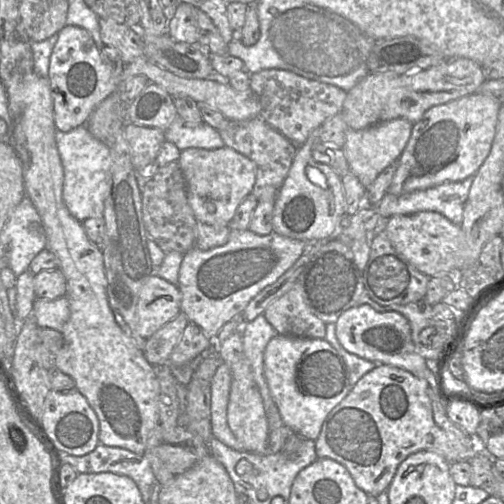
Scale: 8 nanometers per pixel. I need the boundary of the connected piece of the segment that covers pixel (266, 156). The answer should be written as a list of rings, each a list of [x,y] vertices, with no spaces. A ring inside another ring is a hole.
[[[198,103],[198,106],[203,123],[219,131],[226,147],[232,148],[255,162],[257,170],[252,194],[256,199],[275,198],[287,177],[298,146],[260,117],[248,121],[235,121],[226,118],[221,112],[207,104]]]

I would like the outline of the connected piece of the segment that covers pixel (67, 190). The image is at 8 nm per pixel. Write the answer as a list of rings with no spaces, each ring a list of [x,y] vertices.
[[[85,126],[68,132],[57,131],[55,140],[64,170],[63,201],[70,214],[81,222],[102,217],[104,202],[112,183],[112,162],[108,147]]]

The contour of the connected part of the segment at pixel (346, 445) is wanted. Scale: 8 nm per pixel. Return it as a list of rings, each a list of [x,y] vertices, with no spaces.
[[[377,364],[352,387],[349,394],[327,415],[314,442],[319,459],[333,459],[345,466],[357,487],[375,497],[387,491],[399,466],[412,454],[422,451],[434,452],[441,455],[449,465],[470,462],[479,454],[487,454],[486,451],[475,451],[469,437],[458,439],[435,423],[426,380],[403,369],[384,364]]]

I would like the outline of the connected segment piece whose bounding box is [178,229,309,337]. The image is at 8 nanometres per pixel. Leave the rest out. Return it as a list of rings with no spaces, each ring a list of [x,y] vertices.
[[[230,229],[228,241],[224,245],[209,250],[192,248],[184,253],[179,271],[182,312],[206,335],[216,336],[226,323],[241,314],[260,291],[291,268],[308,244],[307,241],[276,232],[258,235],[250,229]]]

